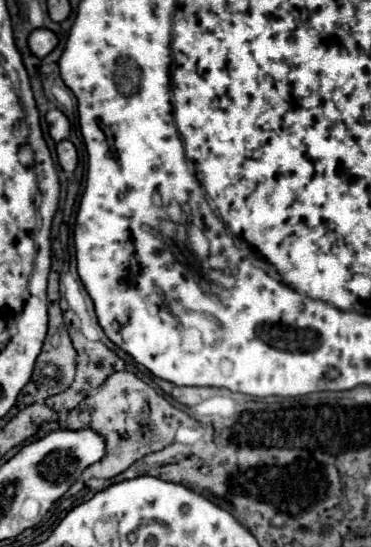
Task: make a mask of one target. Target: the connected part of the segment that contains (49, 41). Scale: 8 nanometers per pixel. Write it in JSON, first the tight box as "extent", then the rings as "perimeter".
{"extent":[29,29,57,59],"perimeter":[[[35,29],[31,35],[29,35],[29,49],[33,55],[37,55],[39,59],[47,57],[57,45],[57,37],[53,31],[49,29]]]}

